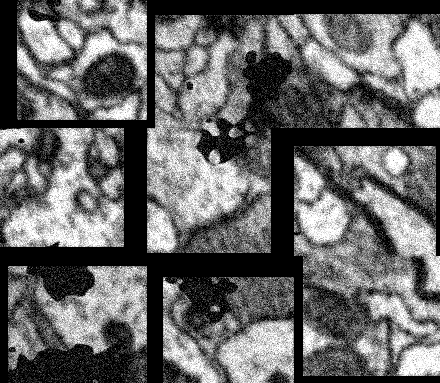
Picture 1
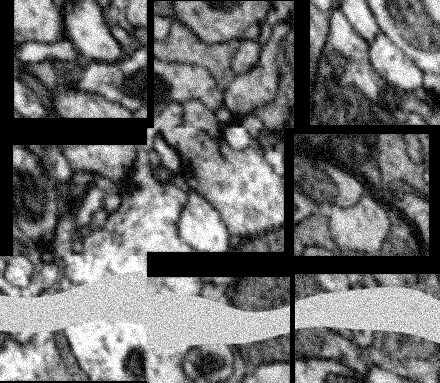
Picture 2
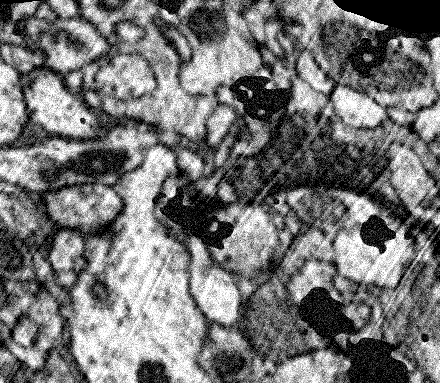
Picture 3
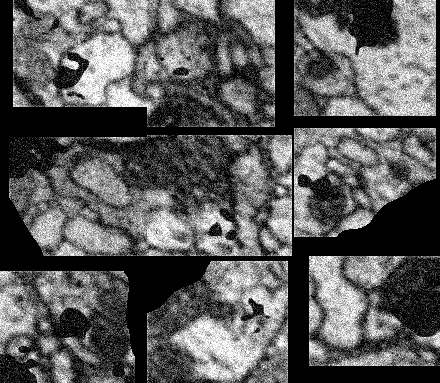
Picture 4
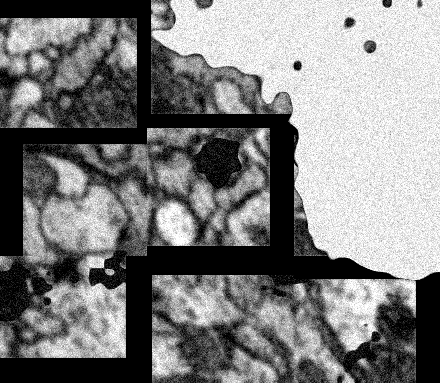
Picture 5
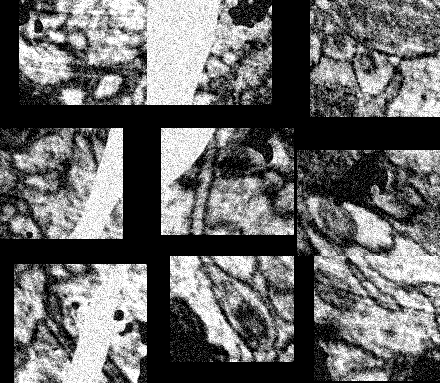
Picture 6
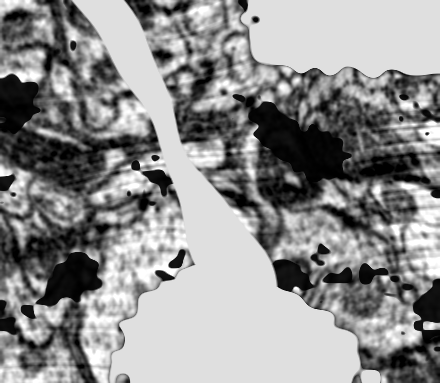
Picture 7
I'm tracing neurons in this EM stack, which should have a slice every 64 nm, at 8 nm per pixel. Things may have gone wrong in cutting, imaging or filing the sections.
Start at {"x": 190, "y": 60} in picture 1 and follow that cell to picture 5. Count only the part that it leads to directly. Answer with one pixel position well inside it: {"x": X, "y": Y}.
{"x": 26, "y": 93}

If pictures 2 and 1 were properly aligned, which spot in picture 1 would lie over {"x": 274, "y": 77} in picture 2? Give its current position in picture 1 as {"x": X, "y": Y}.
{"x": 225, "y": 83}

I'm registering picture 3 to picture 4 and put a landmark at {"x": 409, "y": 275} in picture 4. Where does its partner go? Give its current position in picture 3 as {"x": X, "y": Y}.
{"x": 68, "y": 178}

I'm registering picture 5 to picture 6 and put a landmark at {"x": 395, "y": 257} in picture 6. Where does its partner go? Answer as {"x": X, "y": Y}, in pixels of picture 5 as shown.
{"x": 69, "y": 226}

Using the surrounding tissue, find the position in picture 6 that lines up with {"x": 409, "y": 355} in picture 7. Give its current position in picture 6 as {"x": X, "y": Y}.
{"x": 410, "y": 356}

